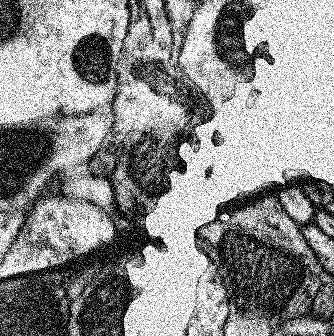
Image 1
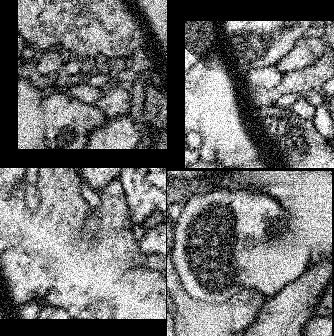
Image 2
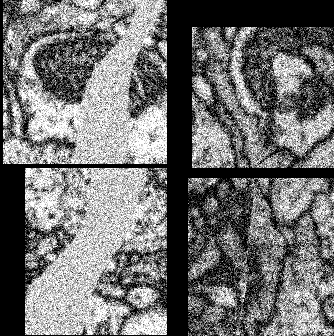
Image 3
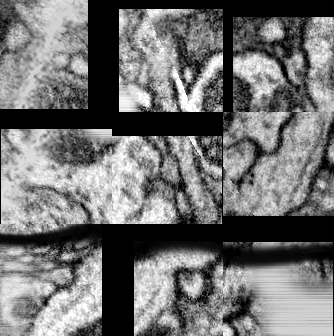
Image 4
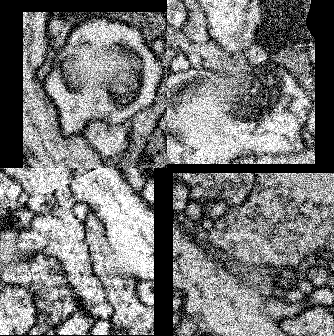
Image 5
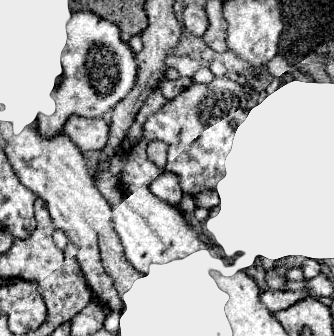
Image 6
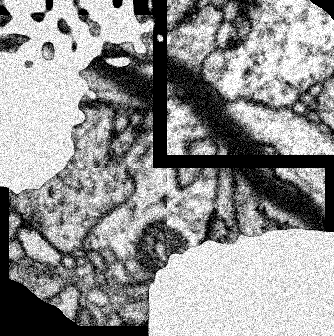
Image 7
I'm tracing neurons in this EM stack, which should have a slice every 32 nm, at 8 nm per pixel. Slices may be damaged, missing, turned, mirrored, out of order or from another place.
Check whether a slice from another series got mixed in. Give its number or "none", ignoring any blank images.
1

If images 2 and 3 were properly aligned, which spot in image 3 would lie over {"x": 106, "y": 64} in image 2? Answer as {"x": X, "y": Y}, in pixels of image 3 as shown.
{"x": 139, "y": 261}

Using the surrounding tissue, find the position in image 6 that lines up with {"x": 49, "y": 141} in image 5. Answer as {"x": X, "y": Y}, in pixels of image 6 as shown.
{"x": 29, "y": 135}

